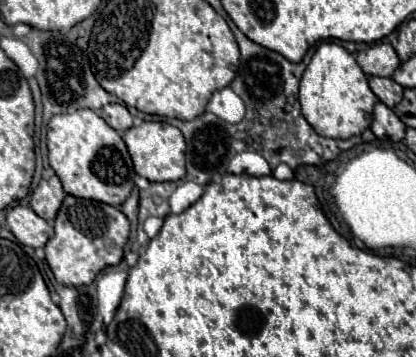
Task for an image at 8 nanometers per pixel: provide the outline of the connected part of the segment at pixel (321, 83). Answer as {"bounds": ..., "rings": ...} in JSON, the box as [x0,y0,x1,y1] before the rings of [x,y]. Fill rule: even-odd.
{"bounds":[299,42,377,138],"rings":[[[335,42],[319,44],[299,86],[301,112],[313,130],[325,138],[357,136],[371,126],[375,102],[377,96],[371,92],[367,76],[359,68],[357,60]]]}

